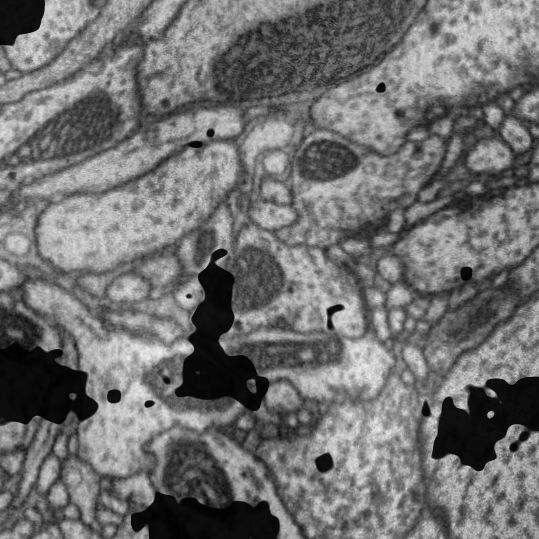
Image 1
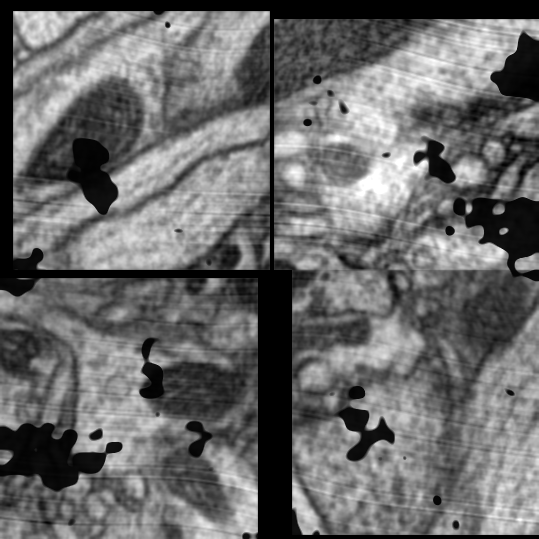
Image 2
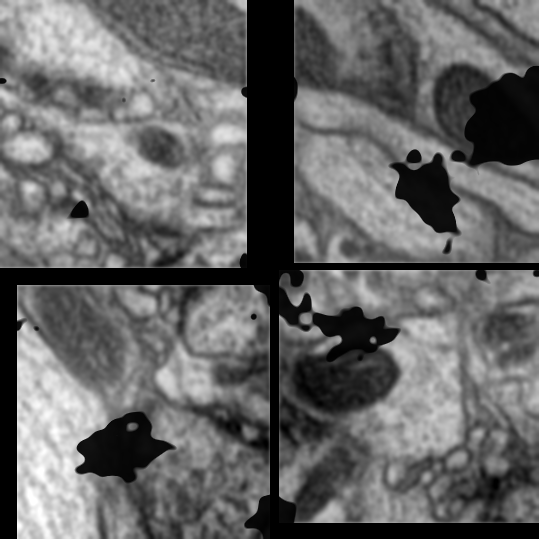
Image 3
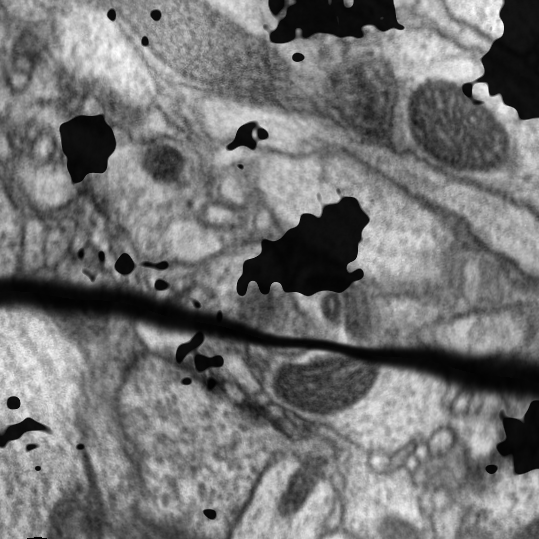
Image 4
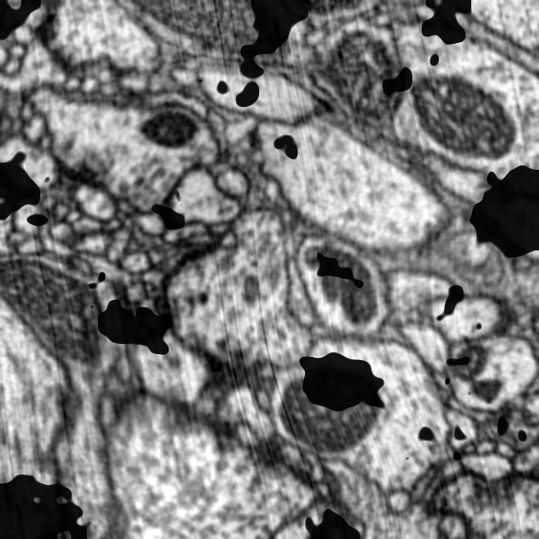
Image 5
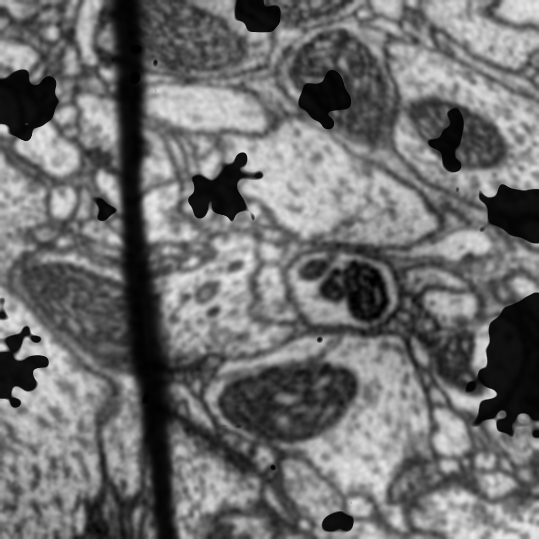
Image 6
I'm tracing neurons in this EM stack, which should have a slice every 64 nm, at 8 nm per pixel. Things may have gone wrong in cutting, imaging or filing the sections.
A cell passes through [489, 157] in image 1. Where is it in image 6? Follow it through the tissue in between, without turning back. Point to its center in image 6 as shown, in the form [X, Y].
[43, 146]

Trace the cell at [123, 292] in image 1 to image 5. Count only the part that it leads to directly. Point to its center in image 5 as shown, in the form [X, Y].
[433, 348]

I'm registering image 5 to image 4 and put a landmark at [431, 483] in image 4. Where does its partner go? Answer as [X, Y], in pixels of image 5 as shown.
[447, 509]

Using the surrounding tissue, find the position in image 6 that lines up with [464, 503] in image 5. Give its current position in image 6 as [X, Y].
[454, 522]

